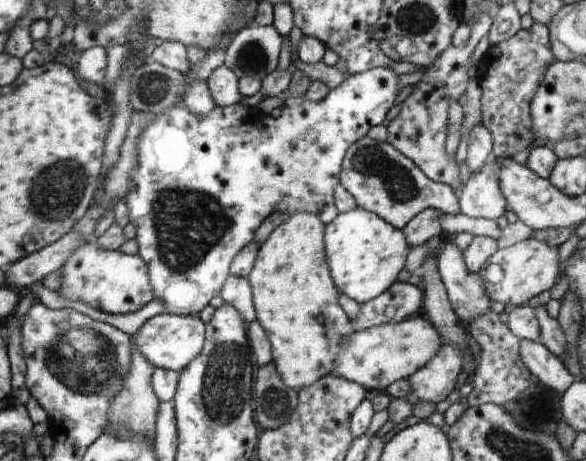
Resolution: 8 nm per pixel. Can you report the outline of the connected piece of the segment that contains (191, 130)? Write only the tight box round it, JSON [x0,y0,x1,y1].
[124,66,407,315]

